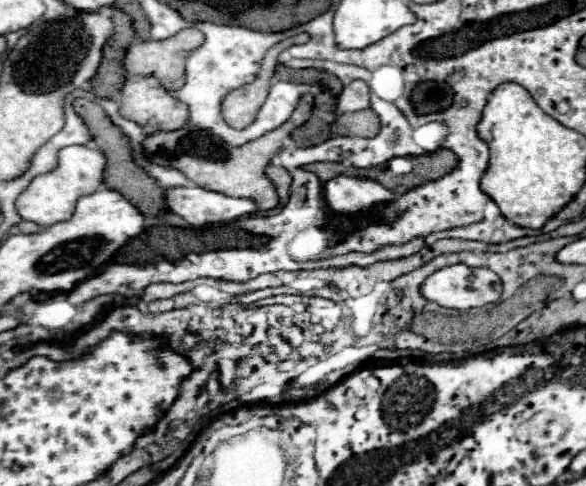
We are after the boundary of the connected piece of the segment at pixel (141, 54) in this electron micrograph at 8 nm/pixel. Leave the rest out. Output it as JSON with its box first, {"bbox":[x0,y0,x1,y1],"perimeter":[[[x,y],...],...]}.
{"bbox":[125,28,203,92],"perimeter":[[[185,28],[179,34],[165,38],[165,40],[135,40],[127,54],[125,54],[125,70],[129,74],[145,74],[145,76],[155,76],[163,88],[167,88],[169,92],[179,90],[179,86],[183,86],[183,66],[187,62],[187,54],[191,54],[191,50],[199,48],[203,44],[203,32],[199,32],[197,28]]]}

